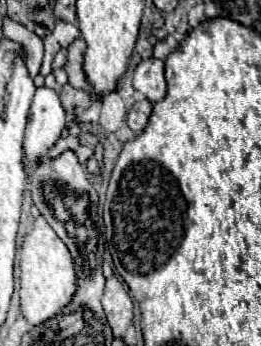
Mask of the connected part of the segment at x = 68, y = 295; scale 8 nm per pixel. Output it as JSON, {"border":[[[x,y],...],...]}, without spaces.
{"border":[[[37,217],[21,249],[21,313],[31,325],[41,325],[47,319],[59,315],[63,307],[73,299],[75,291],[77,273],[69,249],[57,237],[51,225],[43,217]]]}

